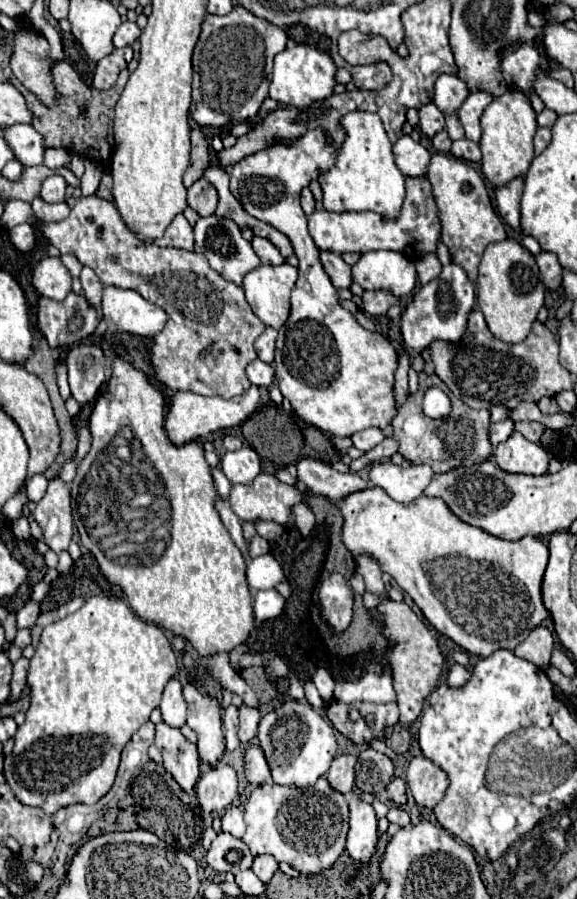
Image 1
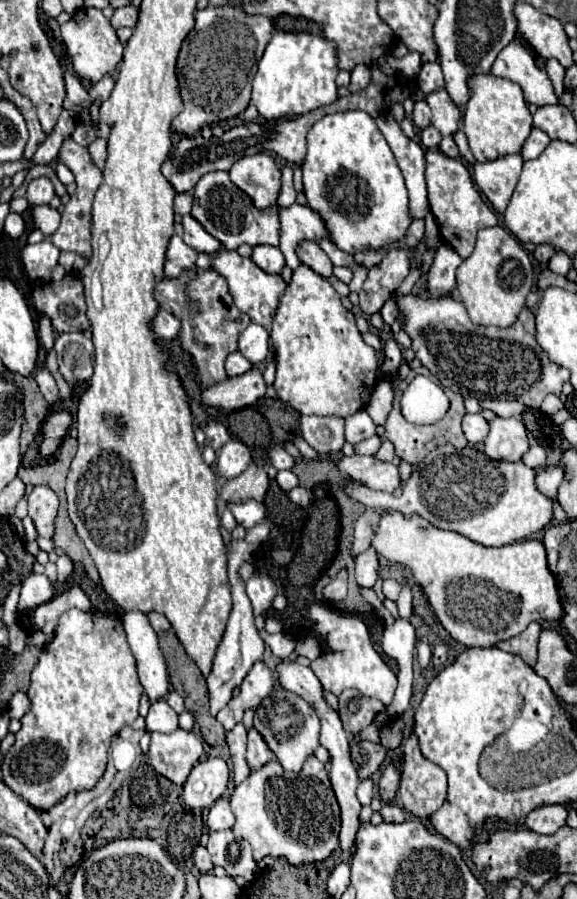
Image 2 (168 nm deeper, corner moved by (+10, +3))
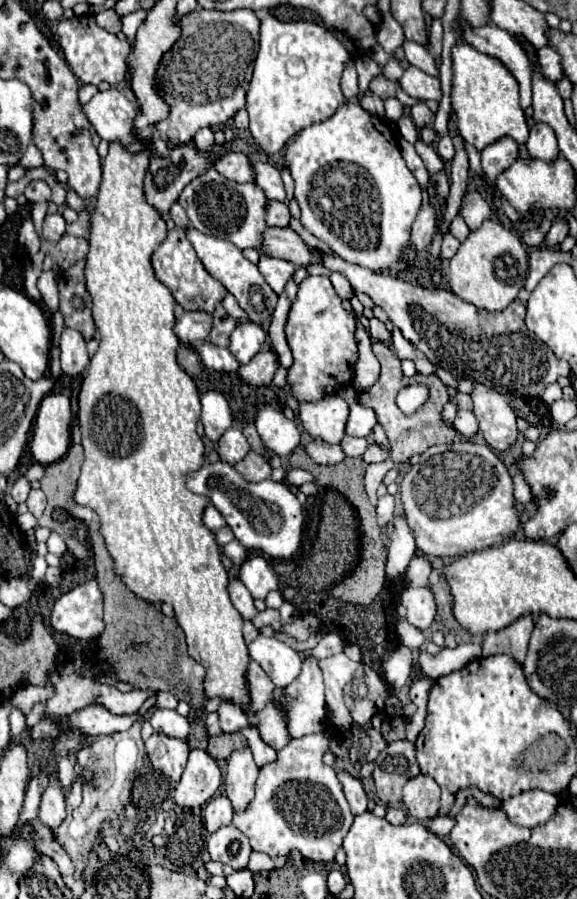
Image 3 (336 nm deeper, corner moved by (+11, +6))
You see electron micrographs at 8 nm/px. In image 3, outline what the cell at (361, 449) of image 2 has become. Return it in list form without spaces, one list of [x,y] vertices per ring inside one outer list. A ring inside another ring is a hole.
[[[346,435],[346,437],[340,441],[340,447],[342,447],[342,451],[344,451],[348,457],[362,457],[364,451],[366,451],[366,447],[368,447],[368,441]]]

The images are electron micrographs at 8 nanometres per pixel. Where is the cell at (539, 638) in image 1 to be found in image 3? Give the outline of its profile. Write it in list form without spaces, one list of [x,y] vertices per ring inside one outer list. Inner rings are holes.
[[[524,615],[500,631],[490,631],[484,639],[484,657],[506,653],[518,665],[522,665],[524,657],[526,657],[528,639],[530,639],[532,629],[534,629],[532,617]]]

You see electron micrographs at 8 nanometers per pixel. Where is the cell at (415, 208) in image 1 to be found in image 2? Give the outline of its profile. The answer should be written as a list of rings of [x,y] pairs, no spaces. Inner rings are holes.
[[[293,204],[289,208],[283,208],[279,212],[281,220],[281,252],[285,256],[285,262],[292,270],[301,264],[296,255],[297,244],[303,240],[323,240],[329,238],[329,232],[325,232],[325,220],[317,216],[307,204]]]

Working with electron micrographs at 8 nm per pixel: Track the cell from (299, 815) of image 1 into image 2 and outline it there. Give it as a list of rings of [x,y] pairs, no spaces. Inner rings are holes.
[[[309,756],[297,774],[283,770],[277,760],[251,772],[251,776],[235,788],[231,808],[237,818],[233,832],[251,844],[255,862],[261,862],[265,856],[283,856],[289,864],[303,866],[325,860],[337,848],[341,826],[339,804],[327,770],[315,756]]]

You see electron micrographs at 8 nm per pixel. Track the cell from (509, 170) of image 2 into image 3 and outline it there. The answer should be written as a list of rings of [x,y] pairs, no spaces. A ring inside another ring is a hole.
[[[502,137],[482,149],[482,171],[494,181],[498,173],[508,169],[512,161],[518,159],[518,143],[512,137]]]

